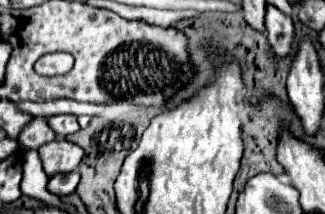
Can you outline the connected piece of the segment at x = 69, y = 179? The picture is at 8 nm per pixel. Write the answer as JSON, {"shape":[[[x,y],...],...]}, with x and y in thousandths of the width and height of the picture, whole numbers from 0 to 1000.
{"shape":[[[218,799],[218,808],[169,808],[163,827],[151,827],[145,846],[145,893],[169,902],[169,911],[212,911],[231,893],[243,855],[243,808]]]}

